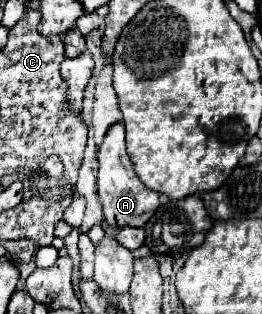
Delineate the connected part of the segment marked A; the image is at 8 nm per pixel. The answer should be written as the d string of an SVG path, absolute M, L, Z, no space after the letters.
M114 123L108 129L108 133L98 149L98 163L100 163L98 195L100 195L102 207L104 207L106 221L112 227L142 227L154 215L154 211L160 207L160 201L158 201L158 193L146 189L146 185L142 185L142 181L134 173L134 167L130 165L122 123Z

